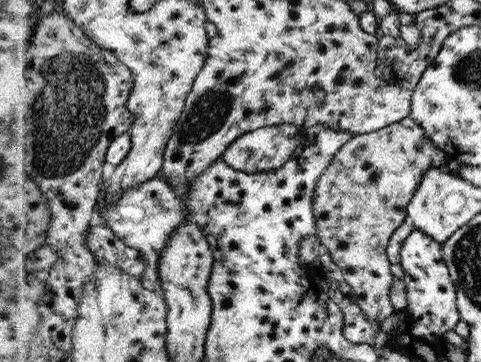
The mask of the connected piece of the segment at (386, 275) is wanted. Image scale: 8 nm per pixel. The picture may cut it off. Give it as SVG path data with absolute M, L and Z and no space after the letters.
M409 116L383 129L353 135L349 145L336 154L337 161L329 164L329 173L323 173L320 176L321 185L316 185L317 217L321 217L321 233L315 236L328 249L327 253L333 263L342 271L344 280L352 289L354 303L357 302L368 320L380 325L383 319L395 313L389 297L395 277L387 254L392 235L408 218L408 205L419 191L424 174L433 167L445 168L449 156L427 137L419 122Z

